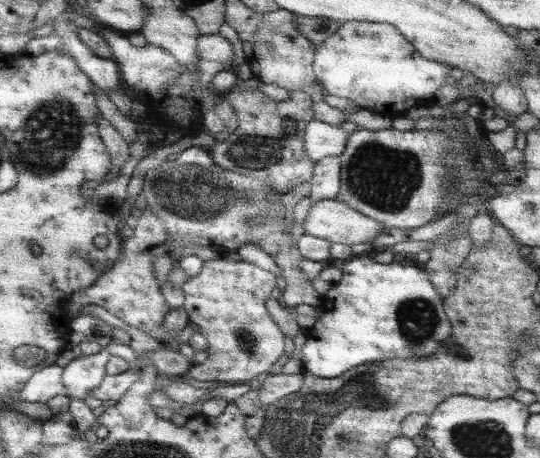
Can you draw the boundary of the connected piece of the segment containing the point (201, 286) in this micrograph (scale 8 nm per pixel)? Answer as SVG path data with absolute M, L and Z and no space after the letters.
M220 256L204 263L201 271L181 286L188 319L199 326L198 333L207 340L208 356L205 362L194 363L184 378L195 381L250 381L256 375L268 373L284 353L284 334L271 320L266 302L271 297L277 277L271 273L238 260Z

